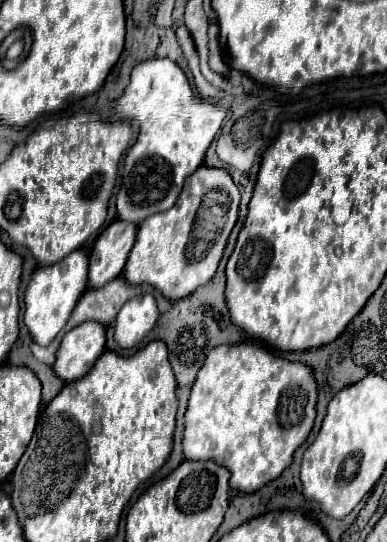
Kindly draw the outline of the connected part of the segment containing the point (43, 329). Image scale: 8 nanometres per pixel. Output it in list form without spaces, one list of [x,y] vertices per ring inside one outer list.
[[[75,250],[61,262],[35,270],[25,290],[25,326],[29,328],[37,344],[47,346],[65,328],[77,300],[87,290],[87,274],[89,274],[89,256],[85,250]]]

